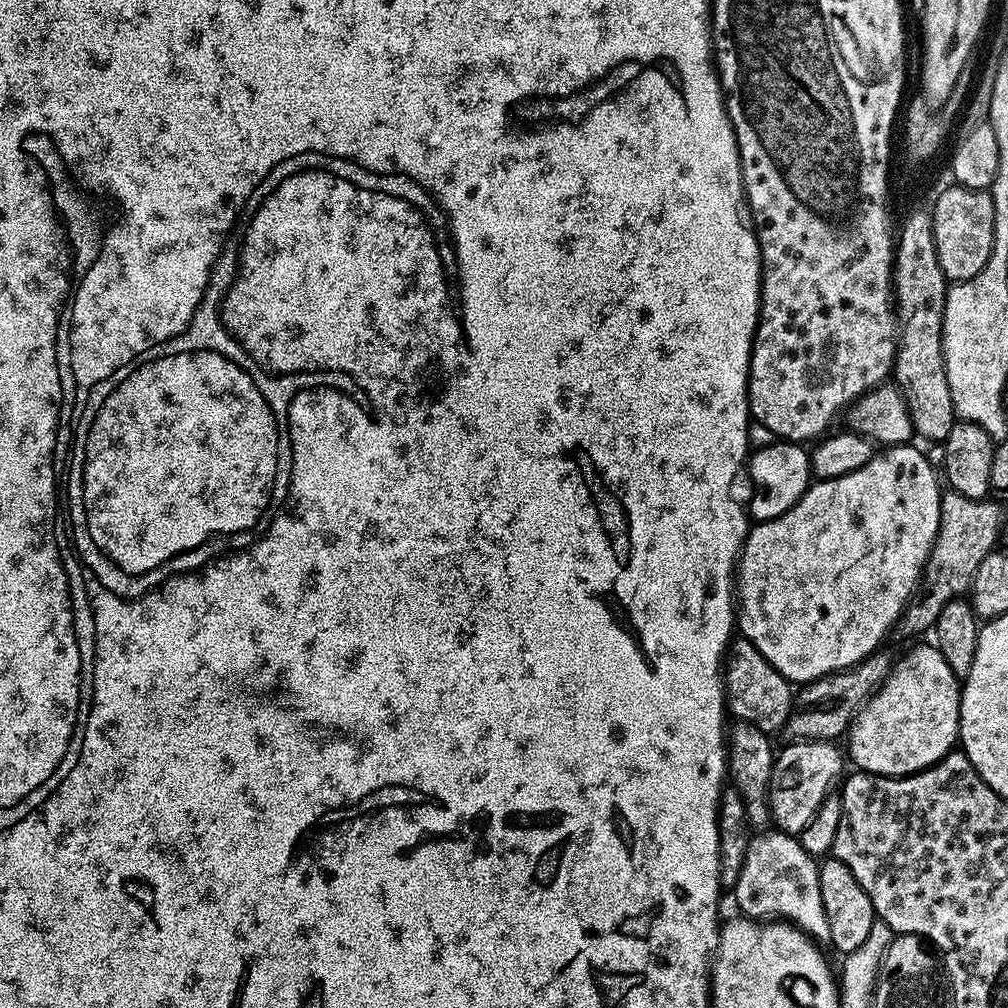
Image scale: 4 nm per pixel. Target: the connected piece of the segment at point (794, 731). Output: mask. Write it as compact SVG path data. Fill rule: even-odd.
M881 650L875 656L865 660L856 668L850 668L846 672L837 672L834 676L828 676L813 684L804 684L795 708L787 725L783 729L783 735L792 742L806 740L839 741L839 736L847 737L856 715L866 707L869 700L879 692L880 687L888 681L892 673L894 659L888 650Z

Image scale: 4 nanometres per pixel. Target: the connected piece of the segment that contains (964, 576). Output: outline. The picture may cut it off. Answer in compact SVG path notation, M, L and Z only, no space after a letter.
M951 490L943 493L940 501L940 533L928 560L922 587L897 624L904 639L931 633L942 610L973 591L980 575L980 567L988 556L997 551L996 543L1004 528L1004 512L999 508L1001 505L992 503L988 500L971 500Z

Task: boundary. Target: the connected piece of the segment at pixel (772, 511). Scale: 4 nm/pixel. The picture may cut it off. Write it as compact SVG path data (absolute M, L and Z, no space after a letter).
M772 442L769 448L764 448L761 452L753 451L750 456L750 463L747 465L747 475L752 475L752 508L750 504L750 516L753 521L765 524L771 520L782 518L802 498L808 493L808 489L814 483L814 469L812 467L812 452L803 444L790 444L787 442Z

